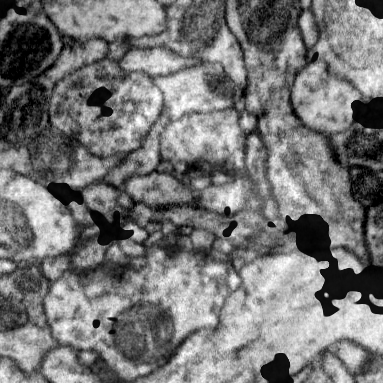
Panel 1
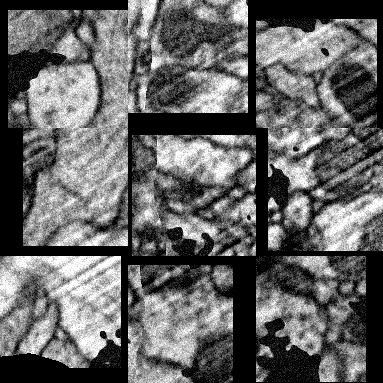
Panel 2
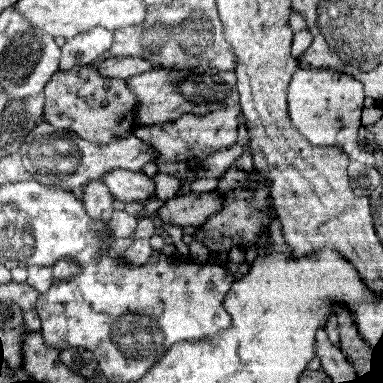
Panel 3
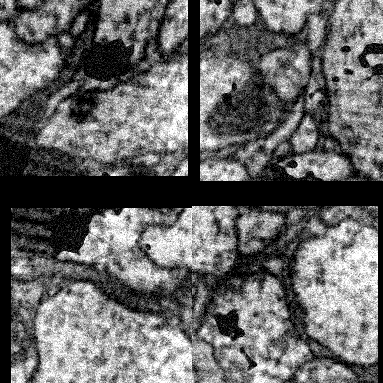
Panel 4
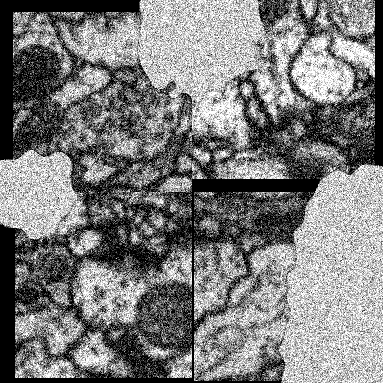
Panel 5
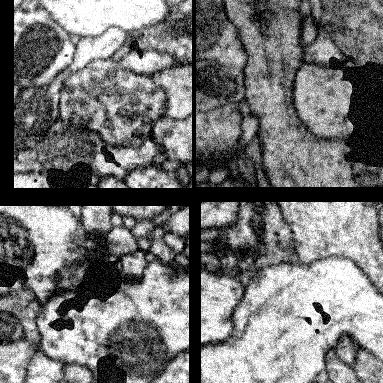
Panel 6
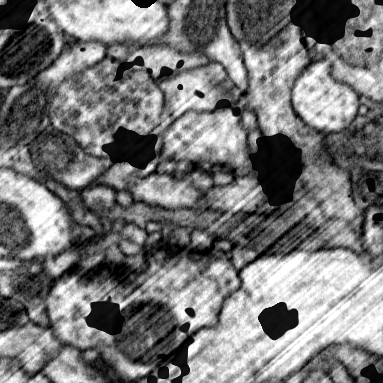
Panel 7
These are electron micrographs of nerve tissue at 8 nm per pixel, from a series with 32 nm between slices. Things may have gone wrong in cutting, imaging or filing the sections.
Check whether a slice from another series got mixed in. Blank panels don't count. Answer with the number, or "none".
4

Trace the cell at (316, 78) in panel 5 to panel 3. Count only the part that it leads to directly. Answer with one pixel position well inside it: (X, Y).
(325, 106)

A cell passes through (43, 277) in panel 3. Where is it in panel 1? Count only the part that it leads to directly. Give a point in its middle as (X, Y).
(53, 269)

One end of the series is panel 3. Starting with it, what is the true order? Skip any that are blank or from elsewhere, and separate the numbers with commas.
3, 2, 6, 1, 7, 5

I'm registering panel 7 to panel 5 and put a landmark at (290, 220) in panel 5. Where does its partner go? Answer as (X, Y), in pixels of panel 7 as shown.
(282, 235)

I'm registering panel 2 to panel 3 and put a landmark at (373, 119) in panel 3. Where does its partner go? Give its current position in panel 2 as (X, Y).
(15, 112)

